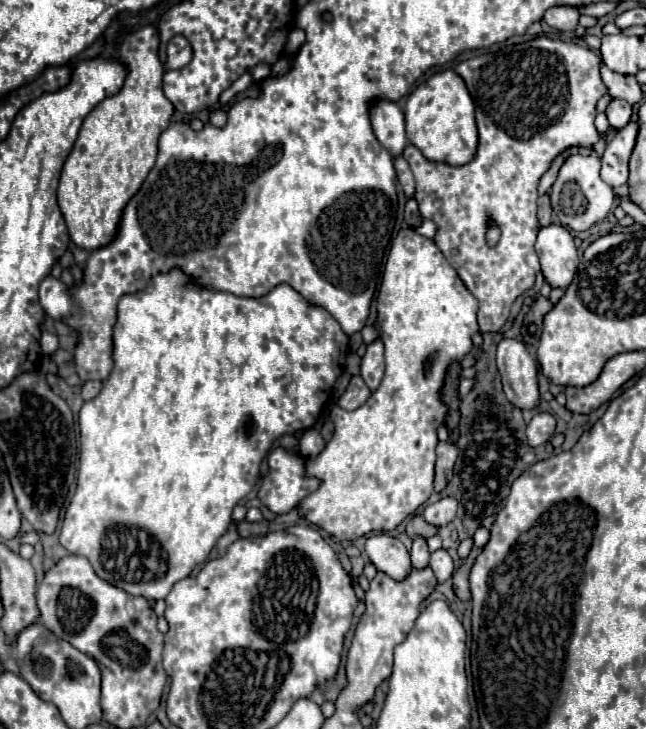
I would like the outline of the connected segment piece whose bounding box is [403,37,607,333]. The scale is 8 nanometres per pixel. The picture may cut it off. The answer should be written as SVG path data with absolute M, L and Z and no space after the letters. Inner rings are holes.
M535 37L527 43L511 45L501 53L477 55L461 61L455 71L467 83L467 89L475 101L475 117L479 129L479 145L475 157L467 165L451 167L447 163L435 163L423 157L415 145L407 145L403 157L407 159L415 175L415 199L419 203L421 217L431 219L437 225L435 245L479 299L479 329L483 333L499 331L507 319L513 301L533 287L539 273L539 257L535 253L535 237L539 231L537 221L537 183L549 169L551 161L567 147L591 147L599 141L599 133L593 125L595 105L607 93L599 75L601 59L587 47L567 41L555 41L549 37ZM493 217L501 227L501 239L495 247L483 245L485 221Z

